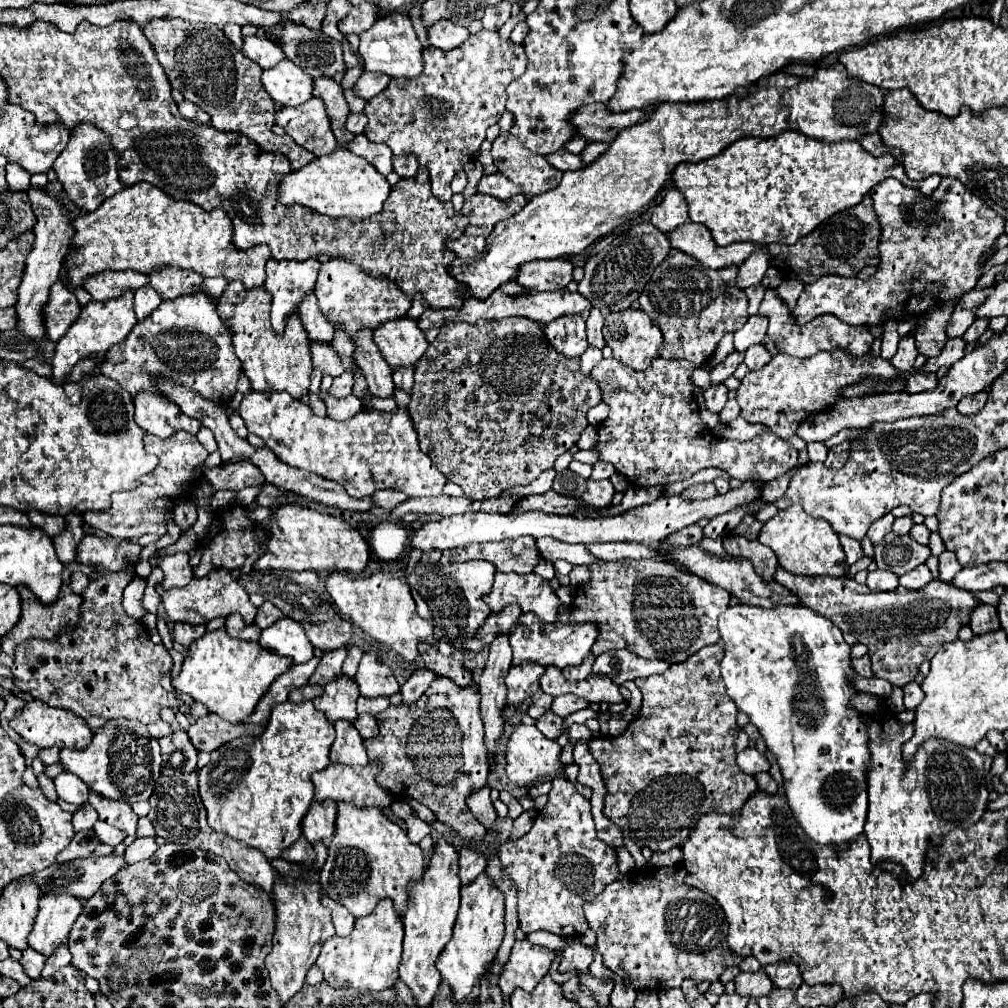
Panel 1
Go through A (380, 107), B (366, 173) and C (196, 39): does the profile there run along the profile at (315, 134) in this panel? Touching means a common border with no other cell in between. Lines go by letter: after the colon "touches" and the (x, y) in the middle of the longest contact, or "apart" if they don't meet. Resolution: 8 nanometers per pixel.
A: apart
B: touches (328, 153)
C: touches (301, 145)

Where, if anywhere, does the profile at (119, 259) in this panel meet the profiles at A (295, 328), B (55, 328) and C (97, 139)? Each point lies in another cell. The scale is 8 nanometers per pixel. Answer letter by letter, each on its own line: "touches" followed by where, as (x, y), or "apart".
A: touches (244, 285)
B: touches (69, 289)
C: touches (103, 201)

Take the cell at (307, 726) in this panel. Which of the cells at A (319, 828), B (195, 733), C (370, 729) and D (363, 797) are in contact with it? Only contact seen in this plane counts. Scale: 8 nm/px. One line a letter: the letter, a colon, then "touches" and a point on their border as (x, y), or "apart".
A: touches (303, 817)
B: touches (219, 747)
C: apart
D: touches (312, 781)

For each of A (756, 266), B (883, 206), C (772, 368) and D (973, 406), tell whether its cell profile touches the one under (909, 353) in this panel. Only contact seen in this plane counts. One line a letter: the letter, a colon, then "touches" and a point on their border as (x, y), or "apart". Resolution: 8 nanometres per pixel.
A: apart
B: touches (914, 343)
C: touches (893, 366)
D: apart

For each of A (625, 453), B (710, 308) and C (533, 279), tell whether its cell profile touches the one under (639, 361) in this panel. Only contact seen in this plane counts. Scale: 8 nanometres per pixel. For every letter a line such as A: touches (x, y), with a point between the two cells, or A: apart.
A: touches (632, 367)
B: touches (657, 325)
C: apart

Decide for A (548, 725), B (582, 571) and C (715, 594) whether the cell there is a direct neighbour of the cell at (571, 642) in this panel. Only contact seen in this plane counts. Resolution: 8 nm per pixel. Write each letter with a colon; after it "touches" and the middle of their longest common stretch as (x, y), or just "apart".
A: apart
B: apart
C: touches (585, 623)

